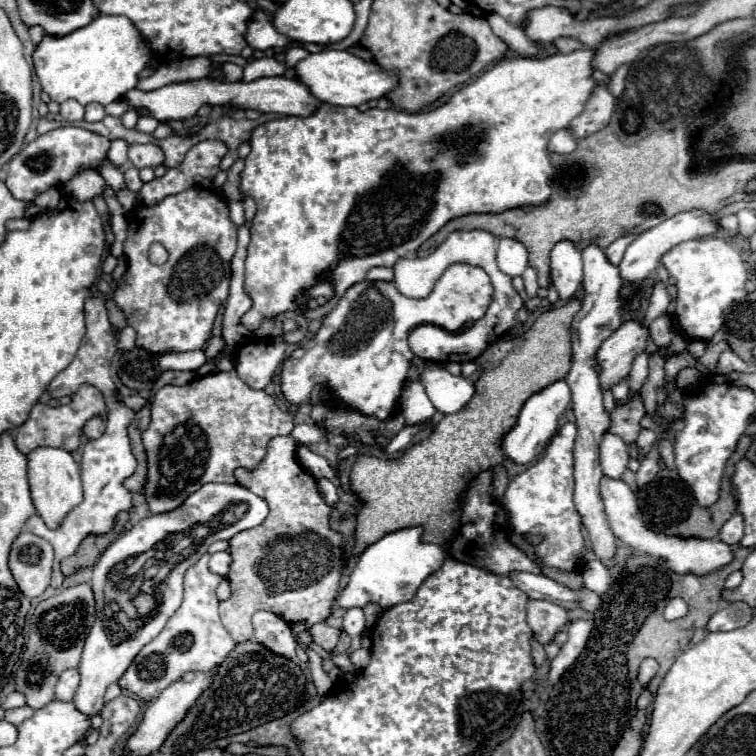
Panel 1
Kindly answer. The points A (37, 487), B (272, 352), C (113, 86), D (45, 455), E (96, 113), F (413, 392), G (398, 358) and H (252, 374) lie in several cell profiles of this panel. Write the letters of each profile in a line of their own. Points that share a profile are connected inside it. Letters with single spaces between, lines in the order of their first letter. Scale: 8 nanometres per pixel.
A D
B H
C
E
F
G

